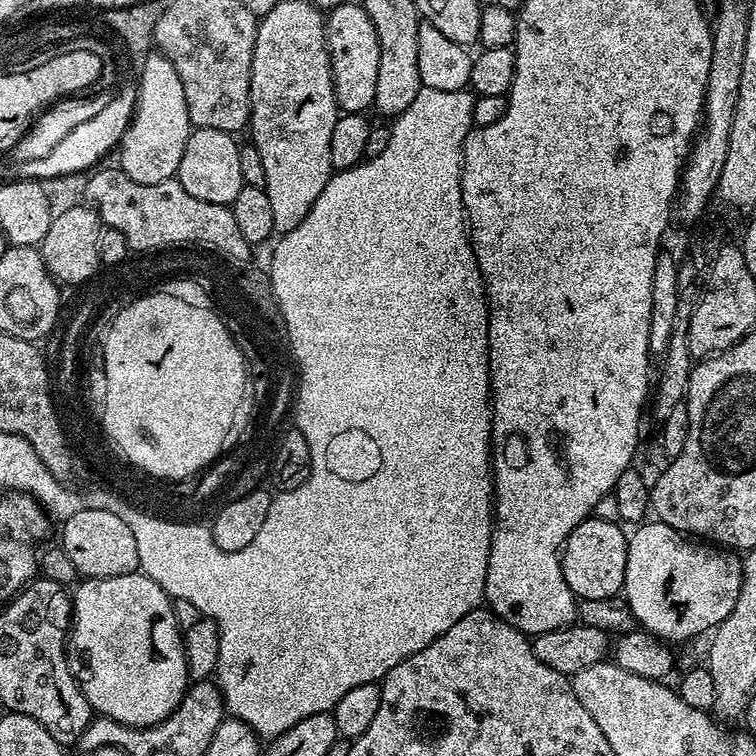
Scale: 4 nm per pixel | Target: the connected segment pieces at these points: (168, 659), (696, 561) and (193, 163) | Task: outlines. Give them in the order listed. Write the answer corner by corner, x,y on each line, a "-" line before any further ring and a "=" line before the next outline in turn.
139,570
105,580
84,578
75,585
70,596
70,631
66,636
68,665
77,686
99,715
109,716
131,728
145,728
162,722
182,702
190,681
172,601
158,582
=
645,522
633,532
628,536
622,596
643,631
677,646
703,632
711,633
731,614
744,577
744,565
735,551
693,542
659,522
=
193,128
188,133
186,150
182,150
182,162
178,162
175,179
180,181
182,190
190,198
202,198
202,202
227,204
229,206
238,198
238,190
245,186
242,178
242,166
238,163
241,145
236,144
237,137
231,132

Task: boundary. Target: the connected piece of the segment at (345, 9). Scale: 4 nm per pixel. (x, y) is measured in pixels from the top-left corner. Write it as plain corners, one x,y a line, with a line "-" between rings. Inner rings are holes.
345,2
326,16
328,53
332,63
332,81
336,83
336,102
341,113
363,113
374,105
374,86
378,82
378,34
366,14
363,3

